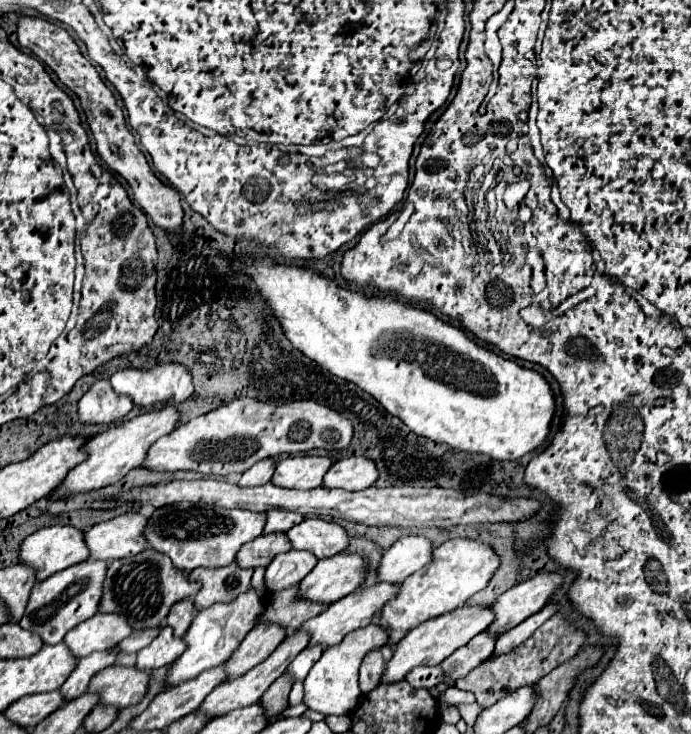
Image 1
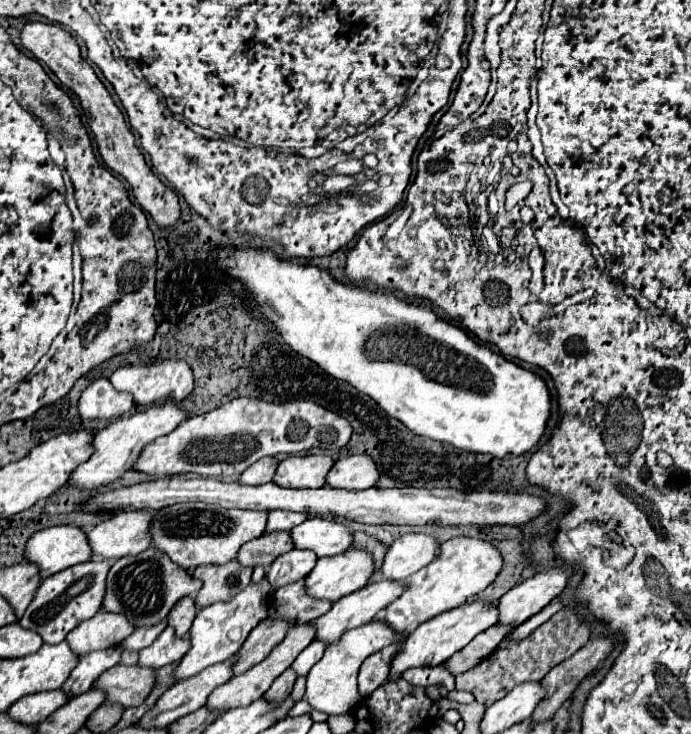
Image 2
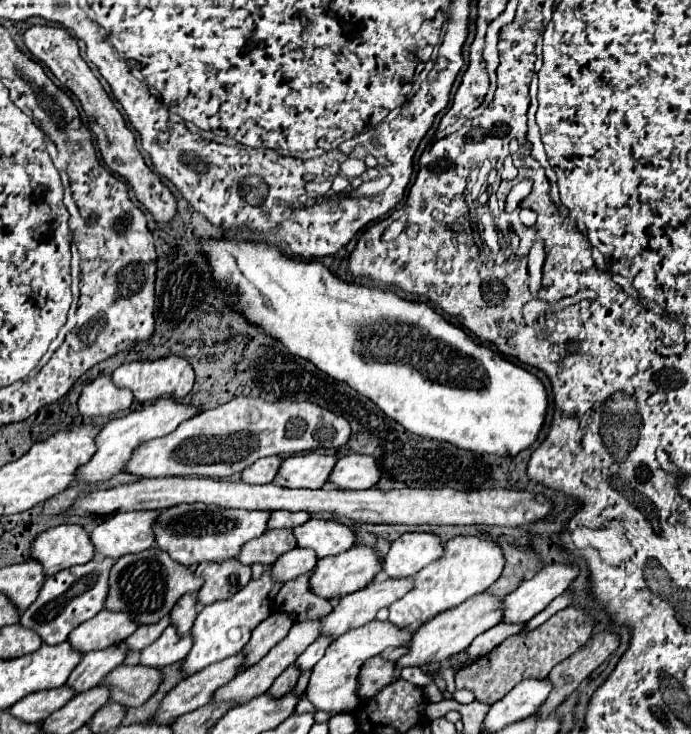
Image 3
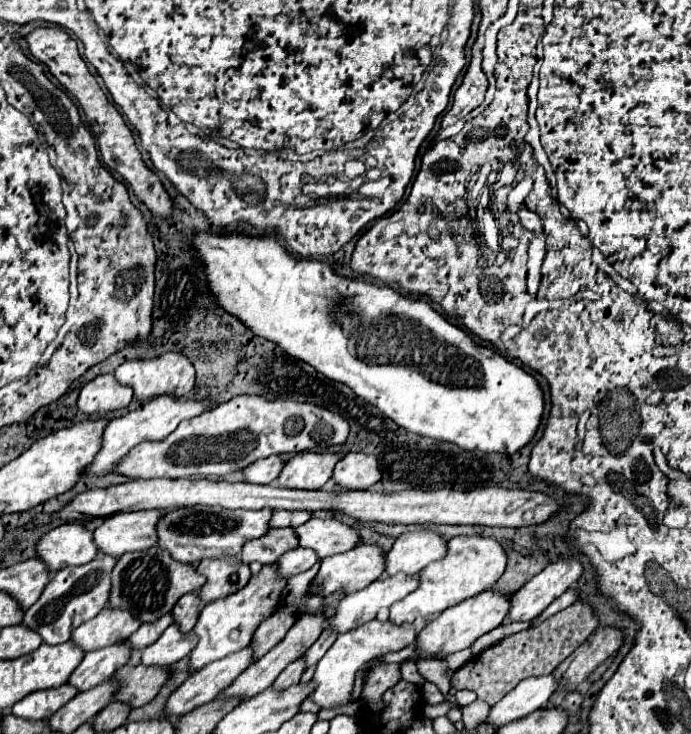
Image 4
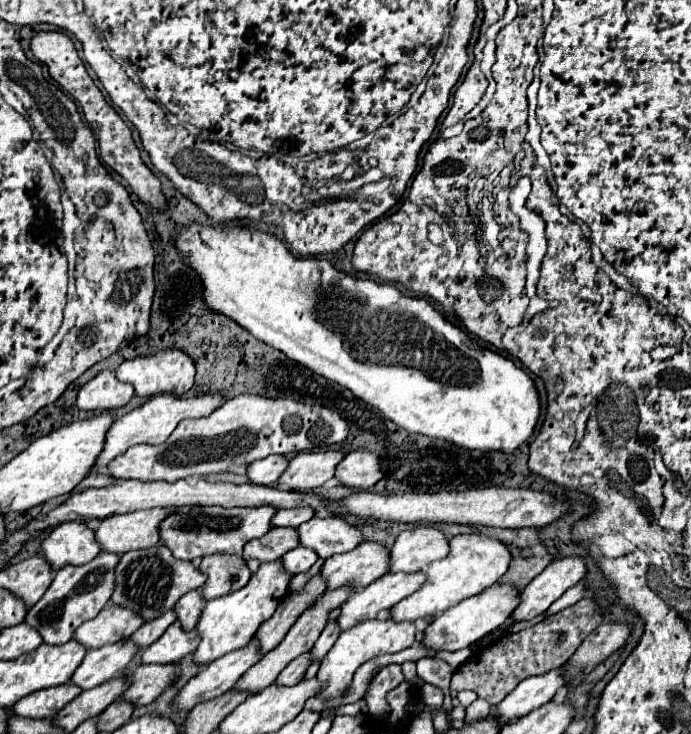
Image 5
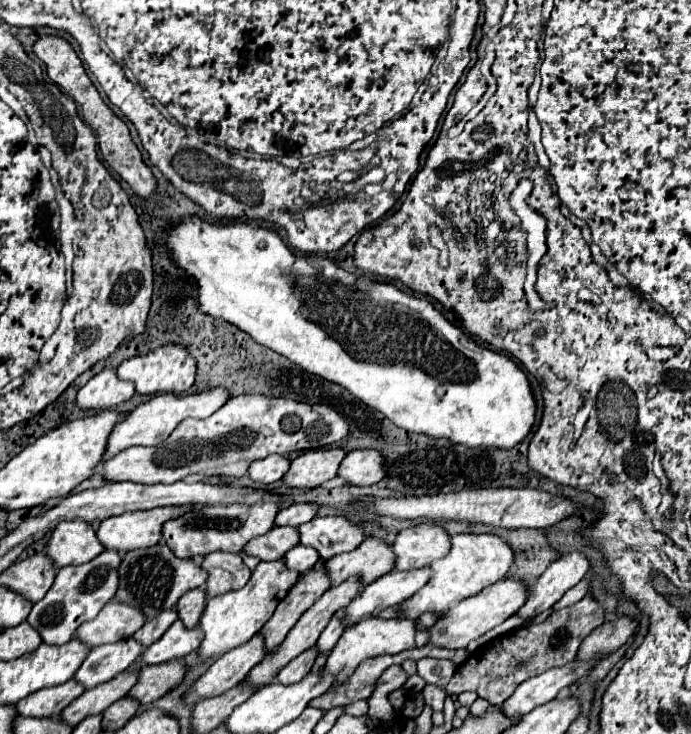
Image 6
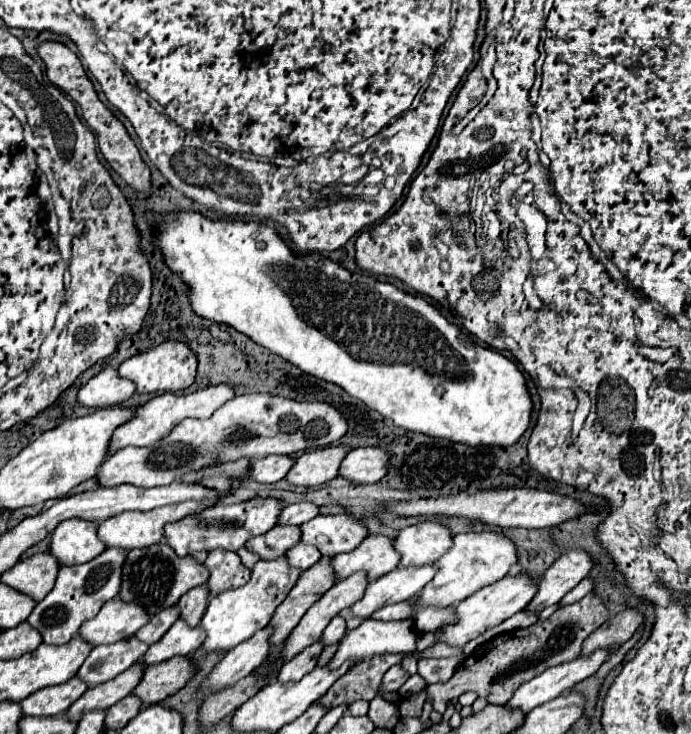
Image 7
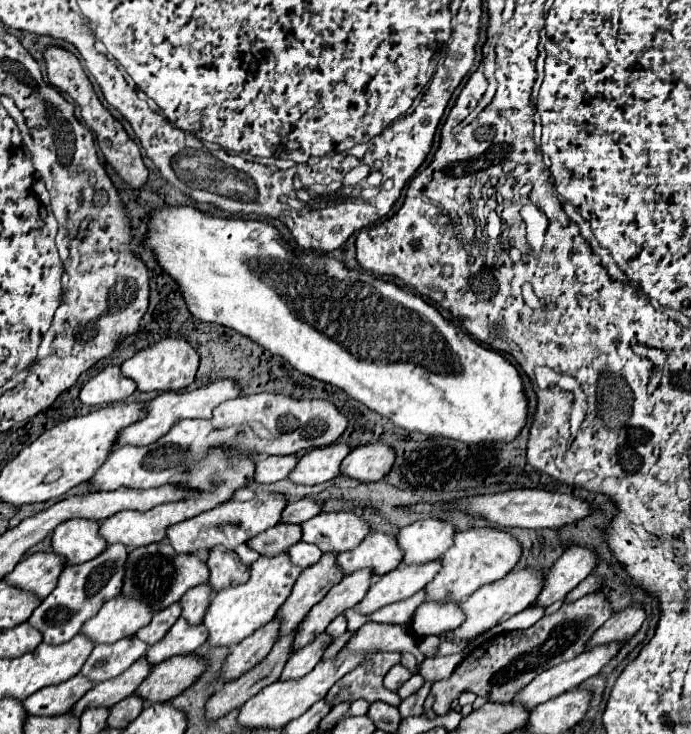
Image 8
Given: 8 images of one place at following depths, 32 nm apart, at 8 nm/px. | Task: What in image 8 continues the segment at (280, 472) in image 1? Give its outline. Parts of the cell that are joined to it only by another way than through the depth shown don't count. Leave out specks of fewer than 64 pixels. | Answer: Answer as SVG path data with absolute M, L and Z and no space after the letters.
M328 444L326 448L314 448L306 452L298 466L290 472L290 480L296 484L314 486L320 482L328 482L340 474L340 464L348 456L348 444Z

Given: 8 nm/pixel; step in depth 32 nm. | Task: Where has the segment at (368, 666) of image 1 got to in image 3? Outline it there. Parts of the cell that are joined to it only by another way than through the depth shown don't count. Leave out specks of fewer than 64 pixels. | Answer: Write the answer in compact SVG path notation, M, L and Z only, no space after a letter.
M374 656L362 666L358 680L360 686L364 688L364 692L360 692L360 698L366 700L366 698L374 698L378 690L384 690L384 686L398 680L398 672L394 670L394 662L388 662L382 656Z

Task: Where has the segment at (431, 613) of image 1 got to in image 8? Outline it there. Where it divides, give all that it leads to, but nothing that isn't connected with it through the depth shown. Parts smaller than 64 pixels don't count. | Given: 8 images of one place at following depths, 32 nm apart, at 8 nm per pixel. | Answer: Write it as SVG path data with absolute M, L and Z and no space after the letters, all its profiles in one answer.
M472 528L466 532L458 532L454 538L454 546L442 556L442 570L436 578L426 586L426 600L466 600L478 588L492 584L504 578L520 560L522 546L520 542L498 528Z

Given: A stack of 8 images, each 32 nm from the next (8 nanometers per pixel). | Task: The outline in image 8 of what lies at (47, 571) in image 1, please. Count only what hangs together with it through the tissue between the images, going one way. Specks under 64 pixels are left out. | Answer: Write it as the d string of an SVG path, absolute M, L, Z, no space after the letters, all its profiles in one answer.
M68 520L62 522L52 534L52 548L64 556L68 564L82 564L96 558L106 548L98 532L96 520Z

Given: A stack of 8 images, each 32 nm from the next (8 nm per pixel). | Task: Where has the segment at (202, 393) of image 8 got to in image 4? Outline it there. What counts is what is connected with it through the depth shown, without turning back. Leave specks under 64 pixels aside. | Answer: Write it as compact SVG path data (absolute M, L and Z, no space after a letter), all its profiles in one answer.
M158 396L148 400L142 408L128 412L122 418L114 418L102 436L102 450L96 454L94 462L86 468L86 476L104 476L114 472L114 464L128 454L130 448L134 448L140 442L156 442L164 440L172 434L172 430L184 420L184 418L196 418L212 408L210 400L182 400L174 396Z

